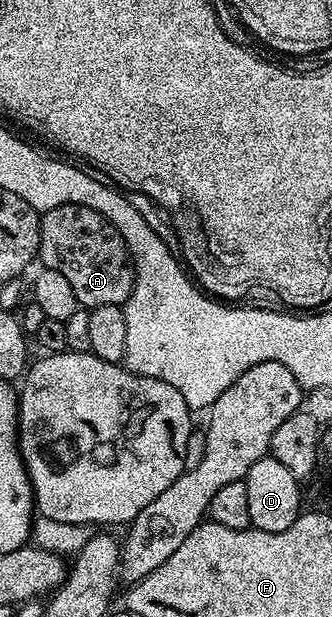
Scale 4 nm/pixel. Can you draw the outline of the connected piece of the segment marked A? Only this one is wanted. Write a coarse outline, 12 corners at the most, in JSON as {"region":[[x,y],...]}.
{"region":[[85,205],[42,212],[37,259],[83,309],[135,288],[121,233]]}

